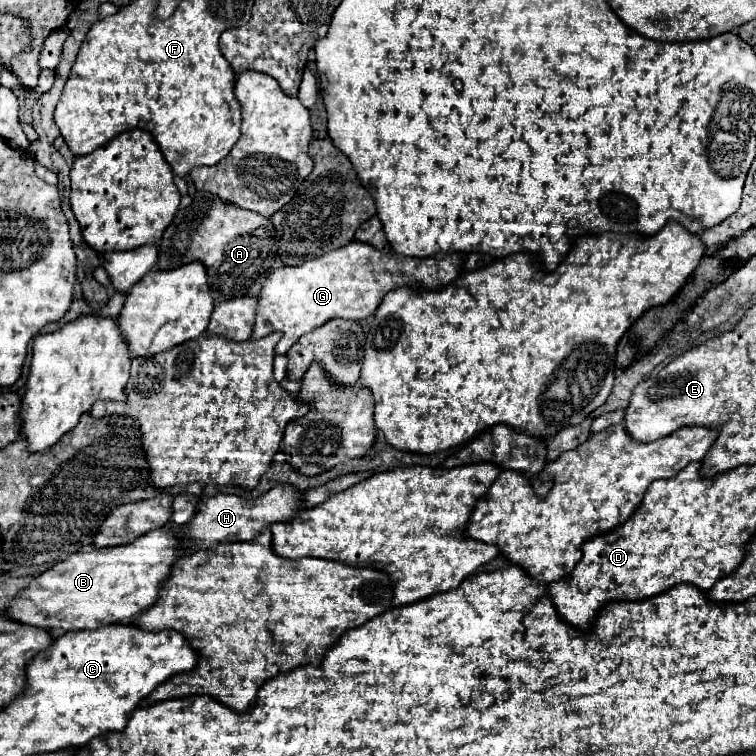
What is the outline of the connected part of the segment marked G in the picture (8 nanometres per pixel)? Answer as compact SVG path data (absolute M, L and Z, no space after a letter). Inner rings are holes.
M350 241L344 247L332 249L330 253L310 259L296 267L276 269L264 283L258 299L258 315L252 337L266 337L270 331L282 331L282 341L276 345L276 355L286 353L304 333L320 327L326 319L342 317L362 321L372 315L382 303L384 295L404 285L442 287L454 283L462 271L460 253L442 253L434 257L406 257L398 253L382 253L380 249Z

